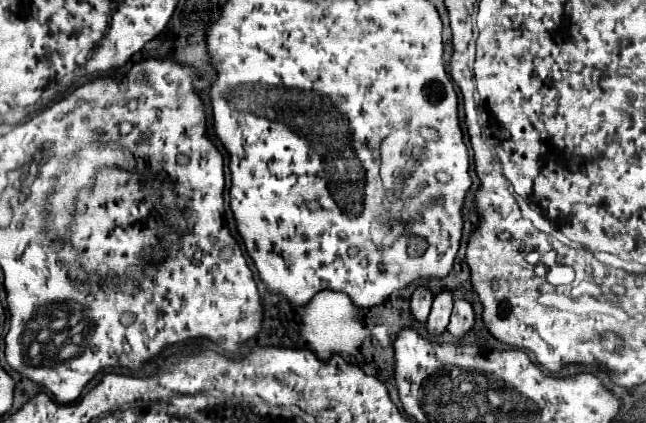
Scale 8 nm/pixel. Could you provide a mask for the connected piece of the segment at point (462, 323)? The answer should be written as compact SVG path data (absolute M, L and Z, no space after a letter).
M455 299L455 307L451 313L451 323L447 327L447 331L455 337L461 339L463 335L469 333L469 329L473 327L473 307L469 301L465 299Z

